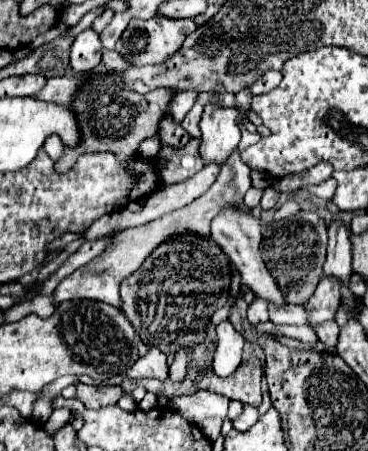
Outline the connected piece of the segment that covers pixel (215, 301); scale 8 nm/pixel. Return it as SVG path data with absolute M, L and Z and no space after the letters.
M184 236L182 240L162 244L154 250L154 254L150 254L150 258L146 258L142 268L134 276L130 276L126 284L122 284L122 312L146 346L156 346L164 354L176 354L180 348L194 350L206 340L206 330L212 324L212 314L220 310L228 300L228 266L230 262L226 254L212 240L194 240L194 236Z

